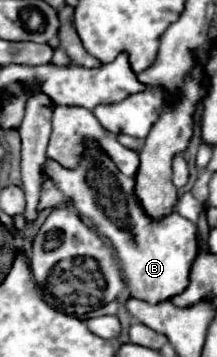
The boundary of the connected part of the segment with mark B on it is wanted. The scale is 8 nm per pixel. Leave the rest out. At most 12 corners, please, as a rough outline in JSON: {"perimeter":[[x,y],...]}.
{"perimeter":[[87,146],[45,174],[113,244],[131,296],[189,284],[197,226],[147,218],[121,174]]}

